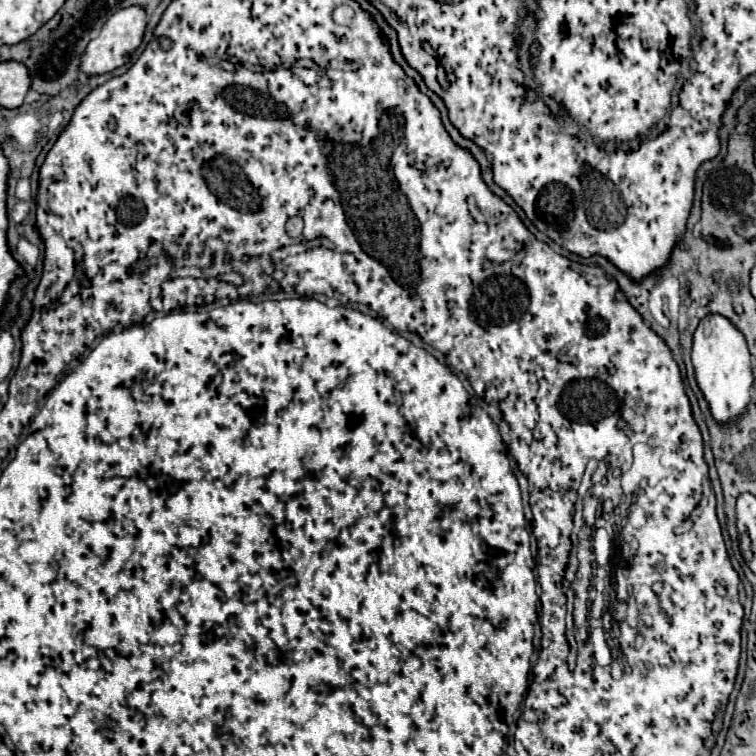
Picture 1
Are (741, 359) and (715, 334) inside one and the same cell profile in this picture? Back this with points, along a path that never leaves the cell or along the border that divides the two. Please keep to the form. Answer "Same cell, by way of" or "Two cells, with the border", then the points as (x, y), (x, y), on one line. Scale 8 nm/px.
Same cell, by way of (726, 345)

